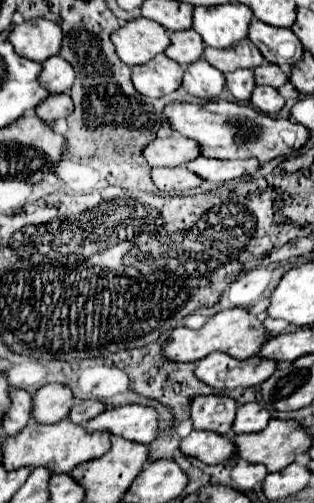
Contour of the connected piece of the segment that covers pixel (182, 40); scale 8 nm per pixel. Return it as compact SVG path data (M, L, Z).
M192 29L172 31L170 41L172 43L170 43L168 51L166 51L166 57L178 61L182 67L186 67L188 63L198 61L202 57L202 53L204 53L202 37Z

